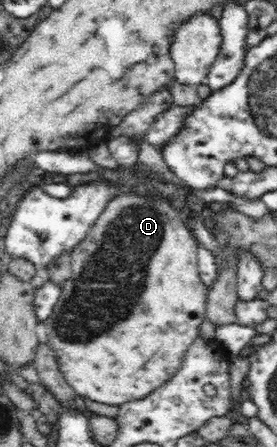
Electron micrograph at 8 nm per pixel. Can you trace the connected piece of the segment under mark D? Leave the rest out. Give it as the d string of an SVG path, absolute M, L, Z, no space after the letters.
M122 193L106 204L104 211L90 226L88 233L74 249L71 249L72 275L62 286L60 299L56 303L52 315L43 321L48 338L46 342L54 349L58 369L64 373L63 377L66 377L68 385L78 395L84 395L98 403L121 406L126 401L134 401L134 399L142 399L142 395L150 395L150 391L154 391L154 387L158 387L158 383L162 383L162 379L170 379L170 375L174 375L174 371L178 371L178 359L182 359L182 351L186 351L186 347L190 347L200 331L200 326L207 322L205 315L209 288L200 280L197 264L197 251L200 249L200 245L197 243L196 234L190 227L184 225L180 209L174 209L168 201L162 201L160 197L142 197L142 195Z

